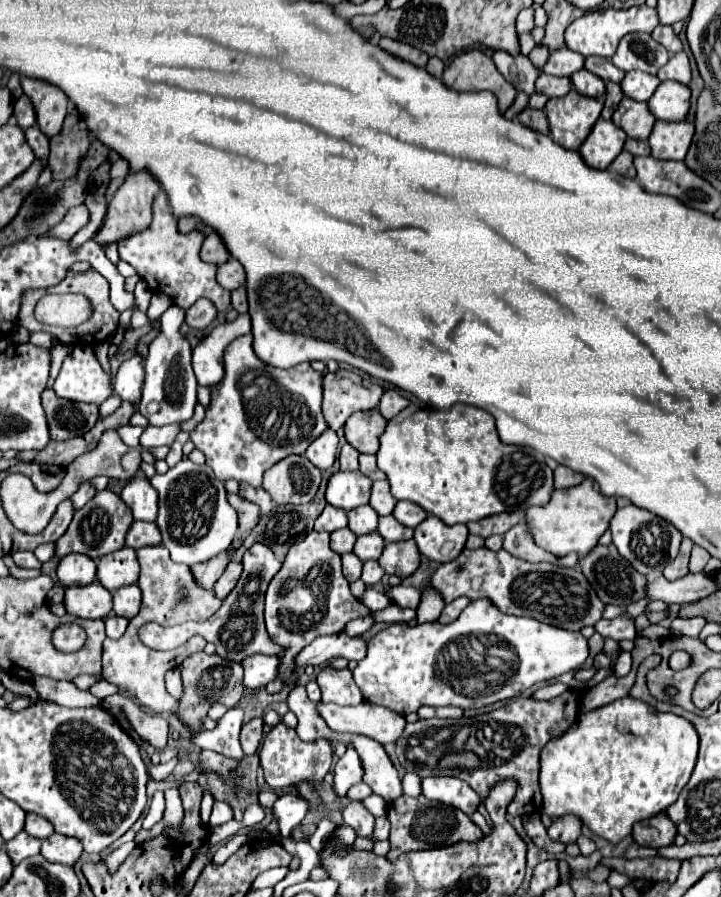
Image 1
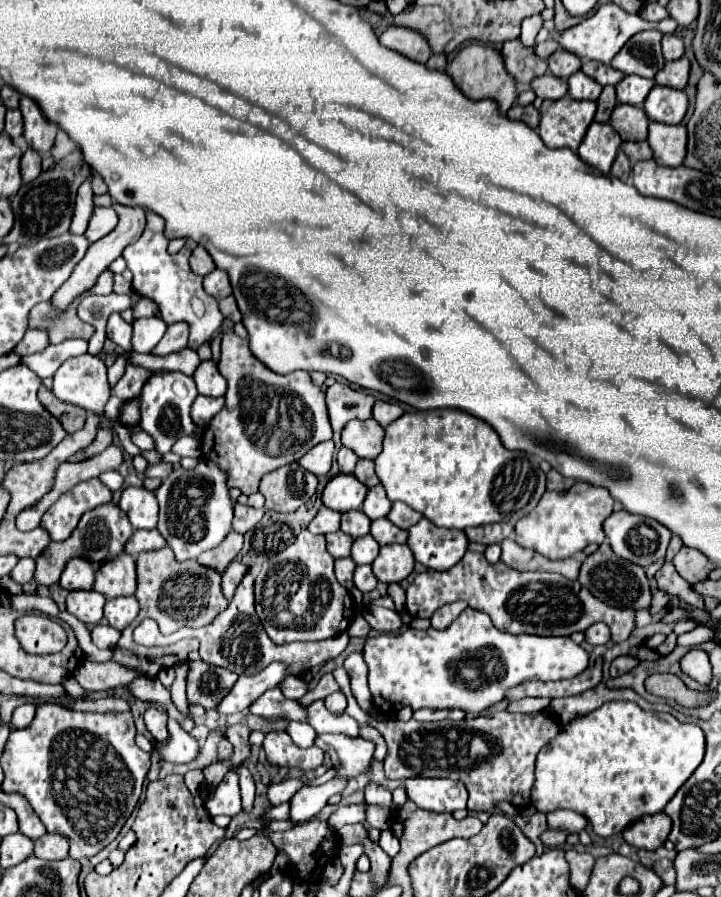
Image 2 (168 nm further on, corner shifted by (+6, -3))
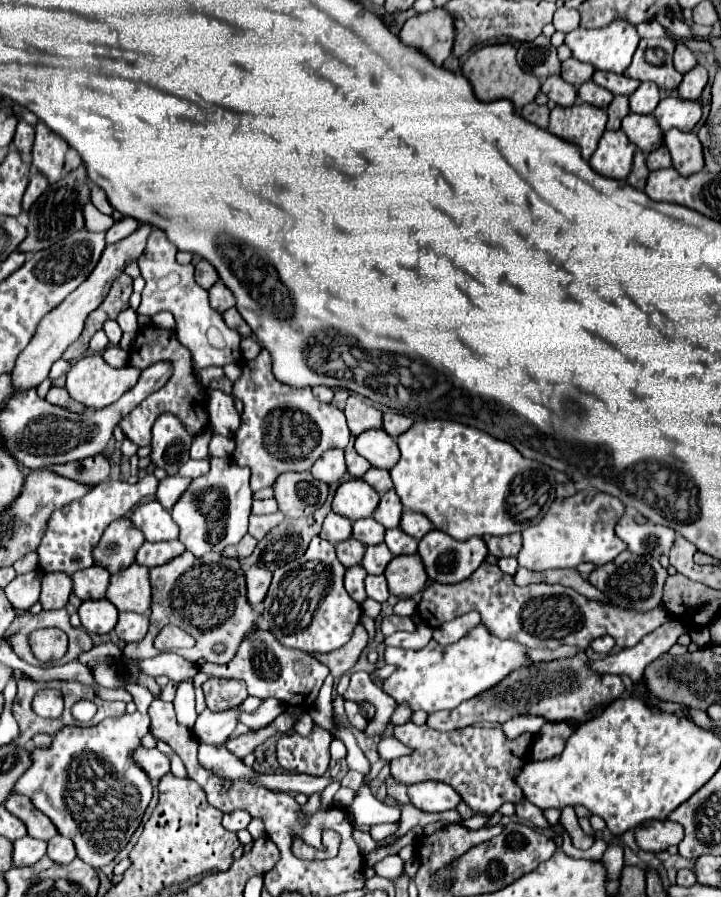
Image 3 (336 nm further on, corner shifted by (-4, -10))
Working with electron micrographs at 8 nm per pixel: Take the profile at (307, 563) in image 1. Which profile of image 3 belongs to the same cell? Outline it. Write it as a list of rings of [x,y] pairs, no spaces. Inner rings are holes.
[[[313,537],[309,549],[295,561],[275,569],[263,601],[263,621],[269,631],[287,647],[309,653],[331,653],[343,647],[361,617],[361,605],[343,587],[345,567],[337,559],[335,545]]]

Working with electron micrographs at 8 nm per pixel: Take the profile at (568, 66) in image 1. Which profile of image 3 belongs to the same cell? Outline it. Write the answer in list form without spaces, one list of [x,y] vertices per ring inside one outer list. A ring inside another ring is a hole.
[[[569,57],[567,61],[561,63],[561,77],[563,77],[567,83],[575,85],[575,87],[579,87],[579,85],[583,85],[585,81],[589,81],[591,75],[593,75],[593,71],[595,71],[593,65],[583,63],[583,61],[575,59],[575,57]]]

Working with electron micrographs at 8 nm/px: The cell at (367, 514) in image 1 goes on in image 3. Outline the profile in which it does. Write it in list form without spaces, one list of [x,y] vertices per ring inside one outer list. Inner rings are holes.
[[[371,517],[359,519],[353,523],[353,537],[363,545],[379,545],[383,541],[383,533],[385,533],[385,527],[373,521]]]

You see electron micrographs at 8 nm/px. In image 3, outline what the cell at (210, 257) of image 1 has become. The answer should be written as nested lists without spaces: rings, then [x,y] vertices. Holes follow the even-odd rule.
[[[201,259],[201,261],[195,265],[195,281],[197,281],[203,289],[209,289],[213,283],[219,281],[219,273],[215,271],[215,267],[209,265],[209,261]]]

